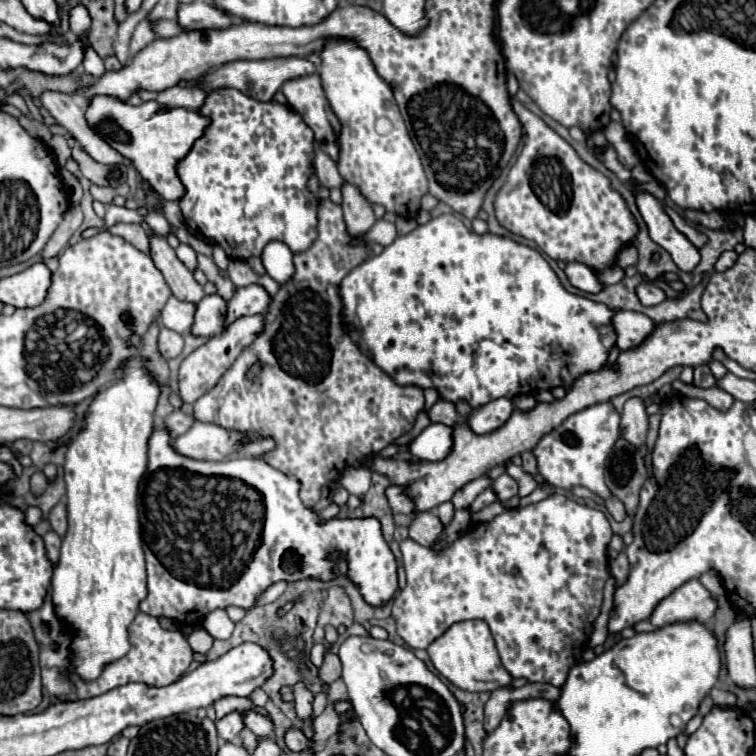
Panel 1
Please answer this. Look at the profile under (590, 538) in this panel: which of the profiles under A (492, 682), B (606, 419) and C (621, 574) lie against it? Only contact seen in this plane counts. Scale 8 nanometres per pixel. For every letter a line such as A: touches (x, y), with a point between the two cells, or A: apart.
A: touches (491, 634)
B: touches (560, 491)
C: touches (608, 567)

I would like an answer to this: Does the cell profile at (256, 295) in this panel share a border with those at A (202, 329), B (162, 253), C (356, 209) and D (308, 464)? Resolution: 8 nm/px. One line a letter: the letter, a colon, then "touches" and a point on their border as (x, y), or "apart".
A: touches (226, 313)
B: apart
C: apart
D: touches (268, 306)

